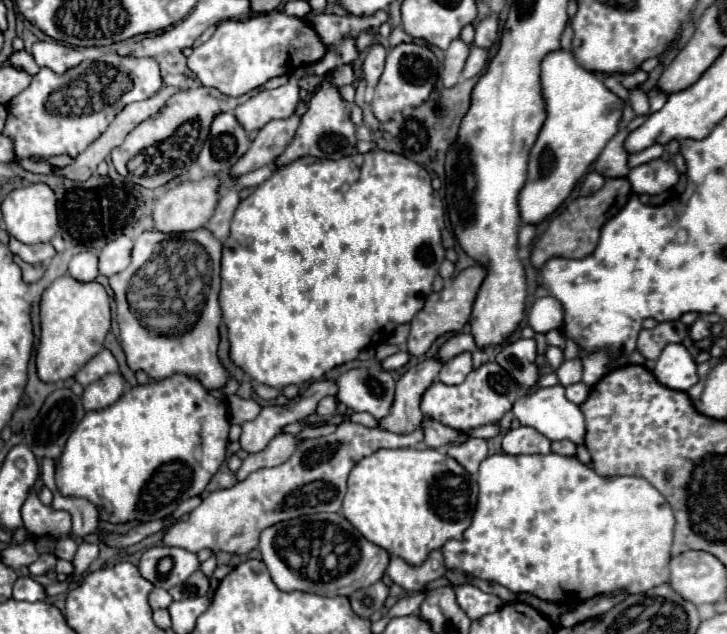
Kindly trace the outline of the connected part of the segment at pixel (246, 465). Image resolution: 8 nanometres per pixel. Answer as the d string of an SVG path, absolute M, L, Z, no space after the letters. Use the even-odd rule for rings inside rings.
M278 434L262 452L250 454L250 456L242 462L240 470L236 472L238 482L240 482L240 480L246 480L248 474L252 474L252 472L256 472L256 470L260 470L260 468L280 466L282 462L286 462L286 460L292 456L292 452L296 450L298 444L300 444L300 442L298 442L292 434Z

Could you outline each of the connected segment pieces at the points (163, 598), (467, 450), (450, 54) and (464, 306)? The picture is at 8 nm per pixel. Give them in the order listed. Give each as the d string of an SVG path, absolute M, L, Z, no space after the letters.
M154 588L152 592L150 592L150 596L148 596L148 602L150 602L150 606L156 610L156 608L168 608L170 606L170 602L172 602L172 596L166 592L166 590L162 590L162 588Z
M470 438L462 446L450 446L448 454L456 462L460 462L468 472L476 474L478 466L480 466L480 460L484 460L488 456L488 444L482 438Z
M460 38L454 40L450 44L450 48L446 50L446 60L444 60L444 86L454 86L464 70L464 60L468 60L468 44L462 42Z
M472 266L462 270L454 280L450 278L446 282L446 286L442 288L442 292L432 292L424 304L424 308L412 318L412 330L408 336L408 352L414 356L422 356L430 350L430 346L434 344L436 338L440 338L442 334L448 332L462 332L462 328L468 324L470 320L470 312L472 312L472 304L476 300L476 292L480 290L480 284L484 282L486 276L486 268L484 266Z

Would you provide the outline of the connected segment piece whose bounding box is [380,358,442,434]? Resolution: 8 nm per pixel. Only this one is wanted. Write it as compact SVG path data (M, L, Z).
M426 358L420 364L408 368L408 372L396 384L396 400L388 416L380 418L380 428L396 434L410 434L424 420L420 412L420 398L424 390L434 382L442 364L434 358Z

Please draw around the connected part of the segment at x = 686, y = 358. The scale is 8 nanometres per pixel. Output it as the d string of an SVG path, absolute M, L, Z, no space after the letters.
M668 344L662 350L660 358L656 360L654 376L662 386L682 392L698 382L696 362L682 344Z

